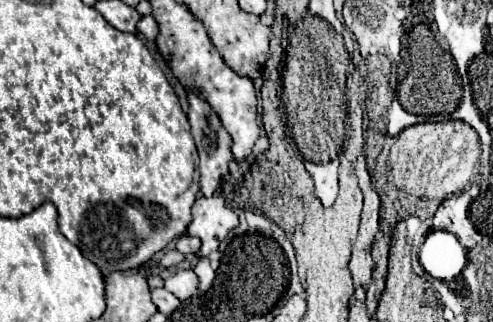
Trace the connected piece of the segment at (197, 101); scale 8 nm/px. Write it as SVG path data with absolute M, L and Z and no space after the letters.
M188 93L188 103L190 103L190 111L188 111L188 121L192 125L192 135L198 147L198 155L200 155L200 189L202 195L210 197L214 193L214 189L220 183L220 177L228 171L228 165L232 161L232 139L228 135L228 131L222 127L220 119L216 117L214 109L202 101L196 93Z

